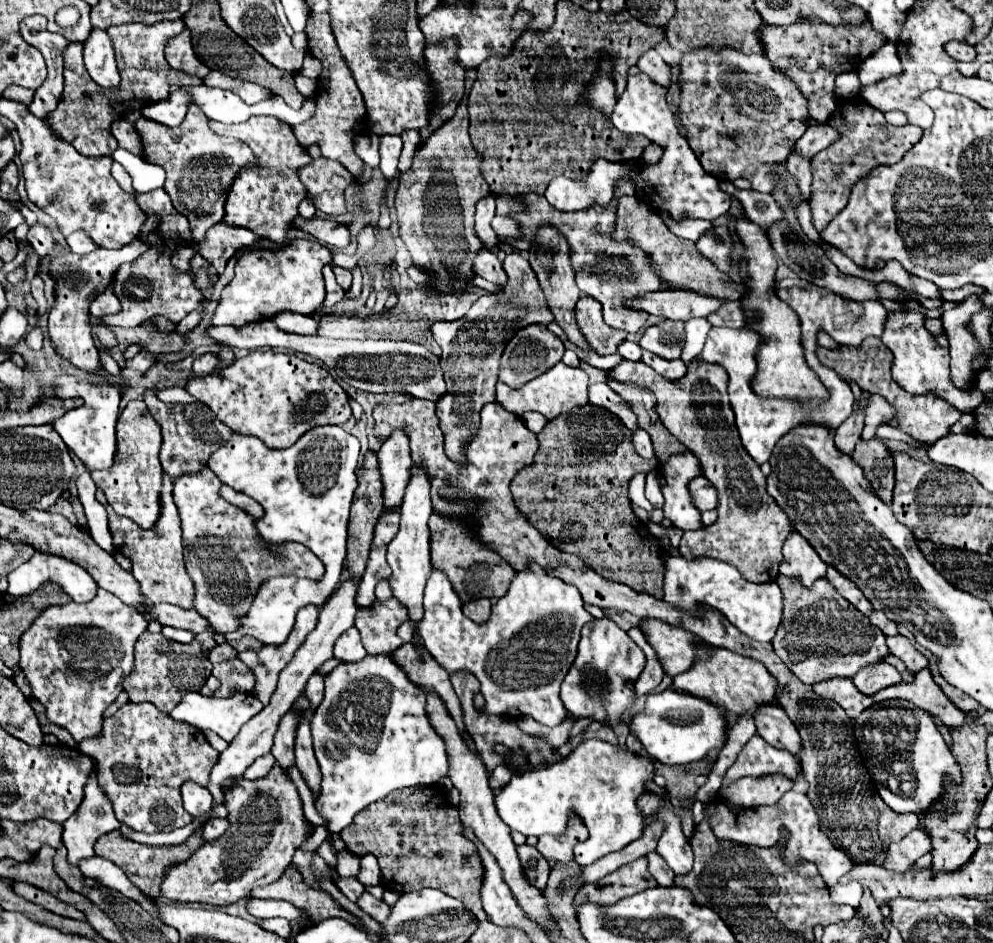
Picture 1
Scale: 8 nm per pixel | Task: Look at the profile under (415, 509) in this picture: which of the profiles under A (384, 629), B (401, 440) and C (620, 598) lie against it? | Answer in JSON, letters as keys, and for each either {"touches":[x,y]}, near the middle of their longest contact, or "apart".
{"A":{"touches":[402,604]},"B":{"touches":[405,486]},"C":{"touches":[430,483]}}

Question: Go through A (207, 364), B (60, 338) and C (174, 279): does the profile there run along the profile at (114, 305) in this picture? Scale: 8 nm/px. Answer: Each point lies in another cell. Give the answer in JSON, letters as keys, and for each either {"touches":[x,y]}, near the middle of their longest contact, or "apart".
{"A":"apart","B":{"touches":[96,293]},"C":{"touches":[118,298]}}

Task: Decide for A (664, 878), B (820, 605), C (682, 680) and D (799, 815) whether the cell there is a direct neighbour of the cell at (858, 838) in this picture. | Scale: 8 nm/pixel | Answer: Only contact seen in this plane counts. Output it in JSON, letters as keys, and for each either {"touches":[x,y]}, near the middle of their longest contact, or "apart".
{"A":"apart","B":{"touches":[799,679]},"C":{"touches":[766,670]},"D":{"touches":[818,822]}}

